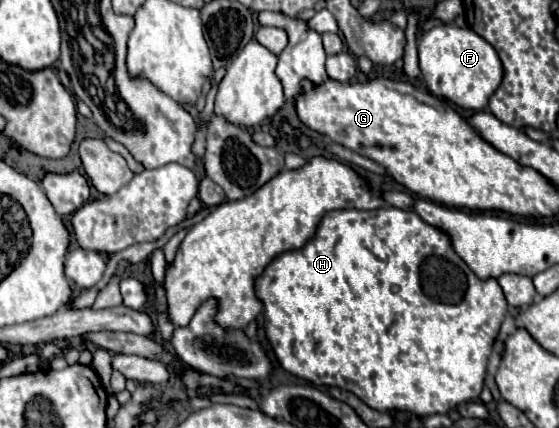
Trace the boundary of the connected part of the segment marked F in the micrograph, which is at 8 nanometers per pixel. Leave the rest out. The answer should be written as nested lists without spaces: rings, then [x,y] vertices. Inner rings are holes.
[[[436,25],[418,43],[420,69],[428,91],[462,109],[482,111],[502,83],[502,61],[494,47],[468,27]]]

